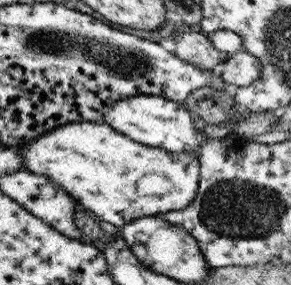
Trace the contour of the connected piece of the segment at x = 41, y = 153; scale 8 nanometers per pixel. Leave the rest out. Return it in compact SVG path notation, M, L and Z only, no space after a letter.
M103 122L64 124L23 145L19 144L17 148L20 155L23 155L27 171L50 178L84 206L88 213L119 228L142 216L164 216L171 211L183 210L193 202L198 191L200 162L194 150L169 152L163 148L147 146L135 142Z

